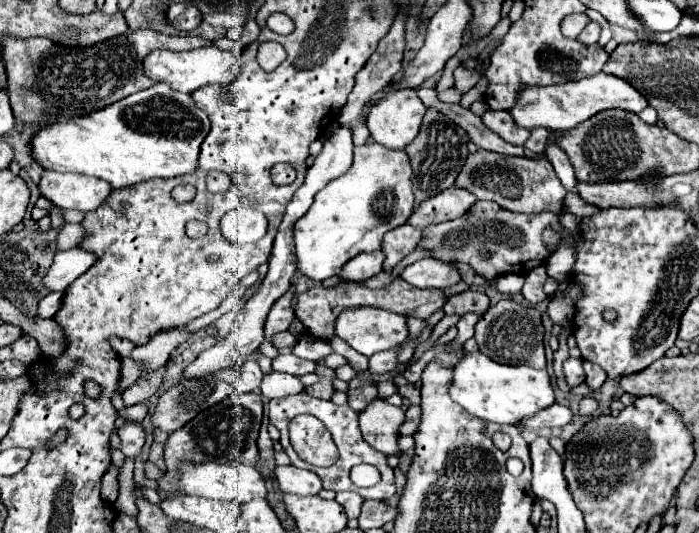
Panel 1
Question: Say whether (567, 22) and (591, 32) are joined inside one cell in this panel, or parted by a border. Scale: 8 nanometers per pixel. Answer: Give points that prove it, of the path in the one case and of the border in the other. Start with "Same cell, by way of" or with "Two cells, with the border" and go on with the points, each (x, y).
Two cells, with the border (577, 39), (578, 35), (584, 30), (584, 27), (586, 27), (586, 25), (588, 25), (588, 23), (591, 20)

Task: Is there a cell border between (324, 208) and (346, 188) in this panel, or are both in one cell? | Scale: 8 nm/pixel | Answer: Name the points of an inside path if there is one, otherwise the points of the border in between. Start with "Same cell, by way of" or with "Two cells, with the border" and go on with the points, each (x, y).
Same cell, by way of (336, 200)

